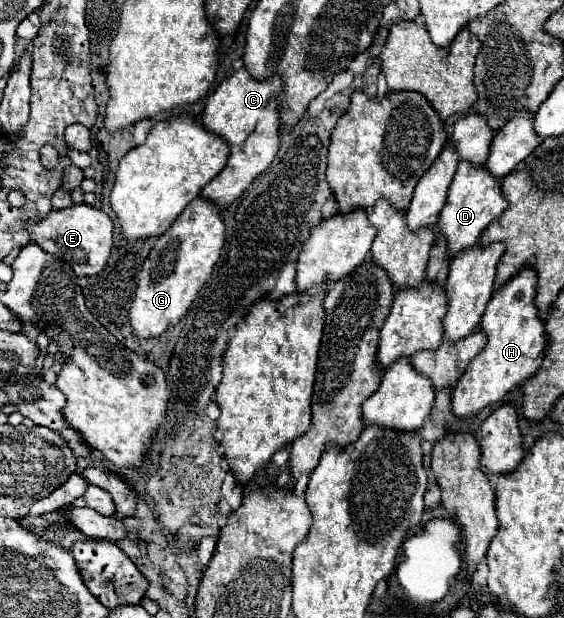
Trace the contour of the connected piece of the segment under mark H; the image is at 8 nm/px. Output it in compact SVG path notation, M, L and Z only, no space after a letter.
M532 266L520 270L500 290L494 292L480 322L480 328L488 334L488 342L470 360L462 378L454 386L452 410L456 416L468 418L480 412L484 406L500 402L512 388L520 386L524 378L530 378L540 368L548 338L544 320L534 304L534 296L536 272Z

